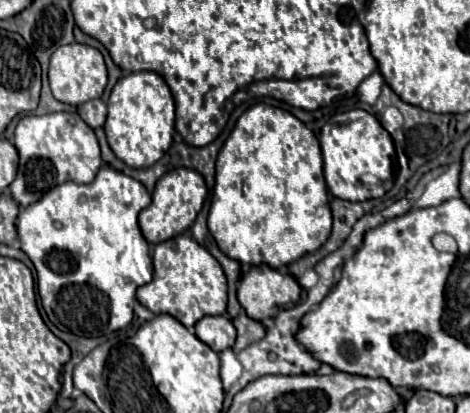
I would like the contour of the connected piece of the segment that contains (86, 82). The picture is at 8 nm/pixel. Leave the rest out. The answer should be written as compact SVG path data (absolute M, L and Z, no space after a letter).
M68 44L68 46L60 46L52 58L50 58L50 70L48 70L48 78L50 78L50 88L56 100L64 102L64 104L84 104L92 98L100 98L106 82L108 82L108 74L106 74L106 64L104 58L100 54L100 50L86 46L86 44Z

